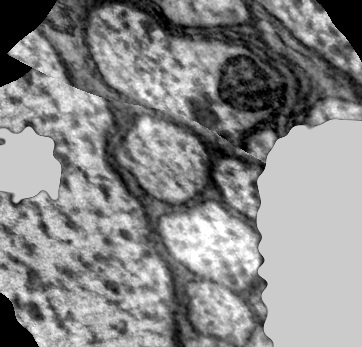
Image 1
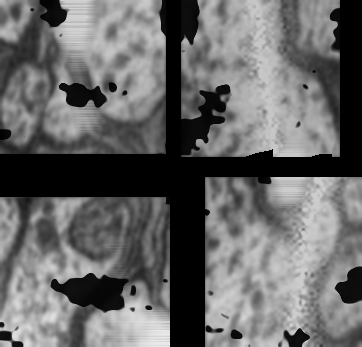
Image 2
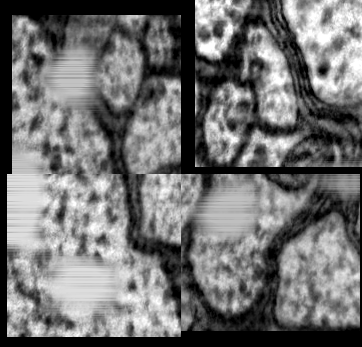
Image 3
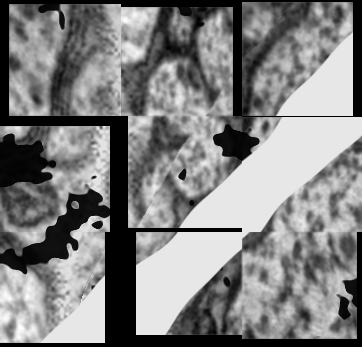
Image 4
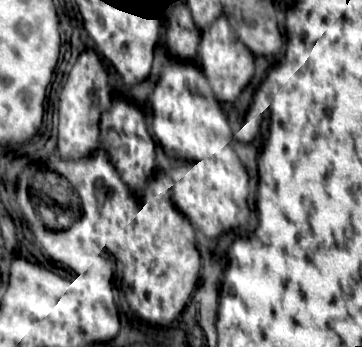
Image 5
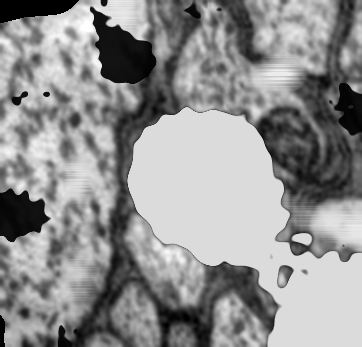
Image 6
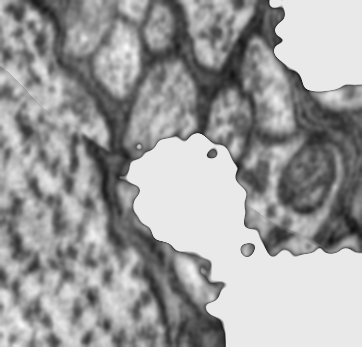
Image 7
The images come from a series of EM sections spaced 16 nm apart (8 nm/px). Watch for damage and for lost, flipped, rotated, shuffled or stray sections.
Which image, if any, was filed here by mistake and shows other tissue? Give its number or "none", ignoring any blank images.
none

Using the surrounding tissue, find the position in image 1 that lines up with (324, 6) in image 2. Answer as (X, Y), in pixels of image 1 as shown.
(164, 173)

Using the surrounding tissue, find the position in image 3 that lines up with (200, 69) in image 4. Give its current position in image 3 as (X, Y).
(139, 87)

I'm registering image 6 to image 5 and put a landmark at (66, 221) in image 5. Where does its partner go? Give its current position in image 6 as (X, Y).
(276, 118)

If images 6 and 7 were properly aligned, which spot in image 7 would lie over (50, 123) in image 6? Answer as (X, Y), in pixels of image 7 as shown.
(47, 256)

